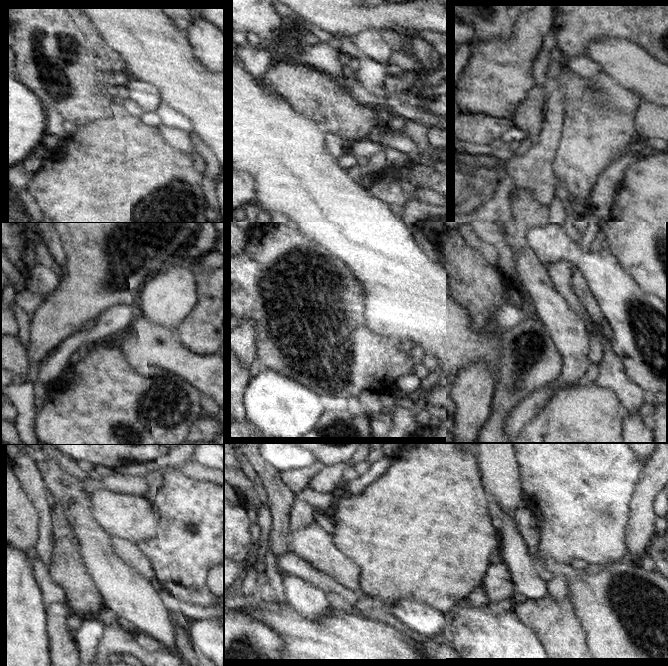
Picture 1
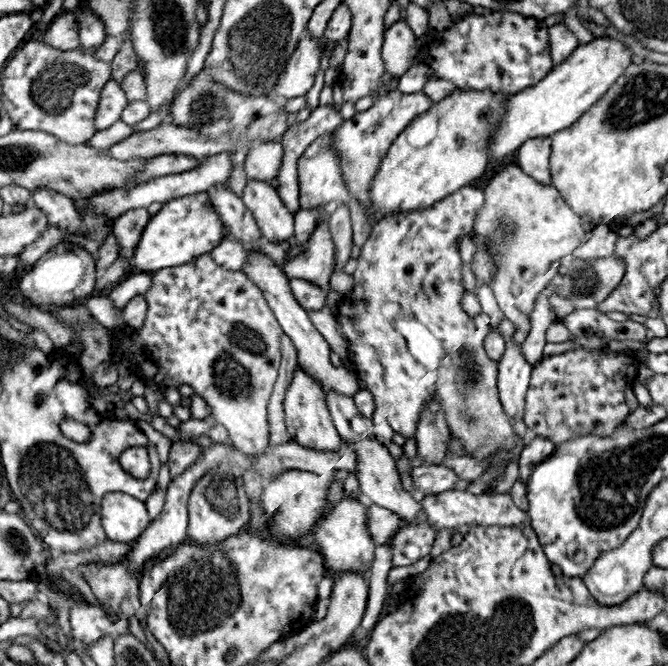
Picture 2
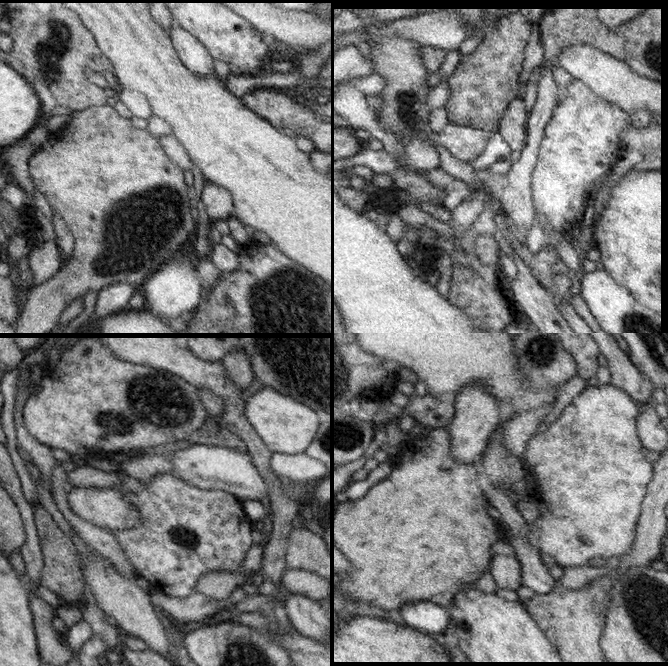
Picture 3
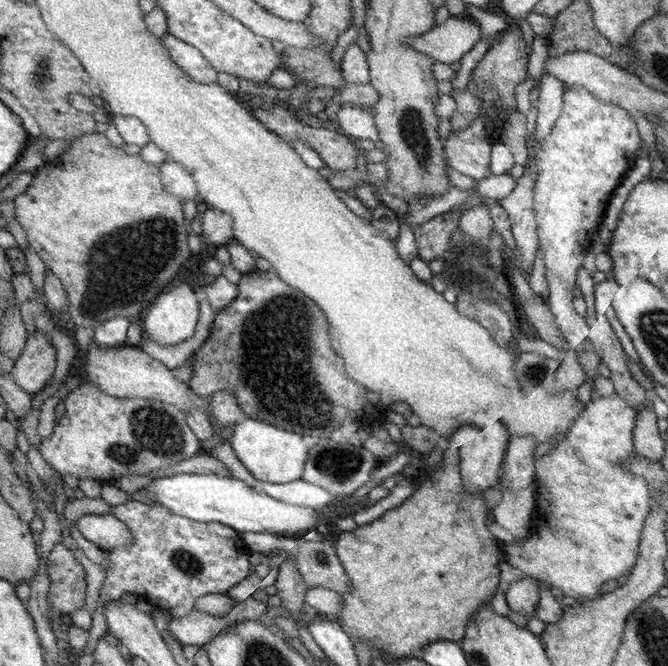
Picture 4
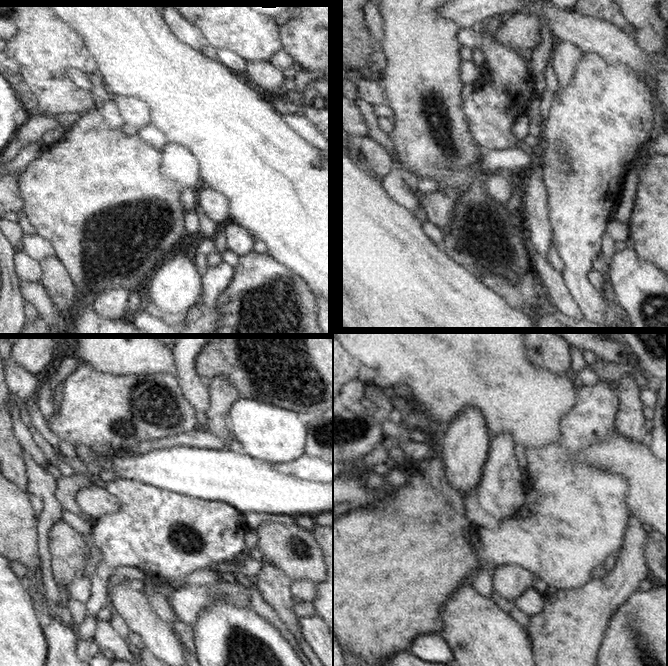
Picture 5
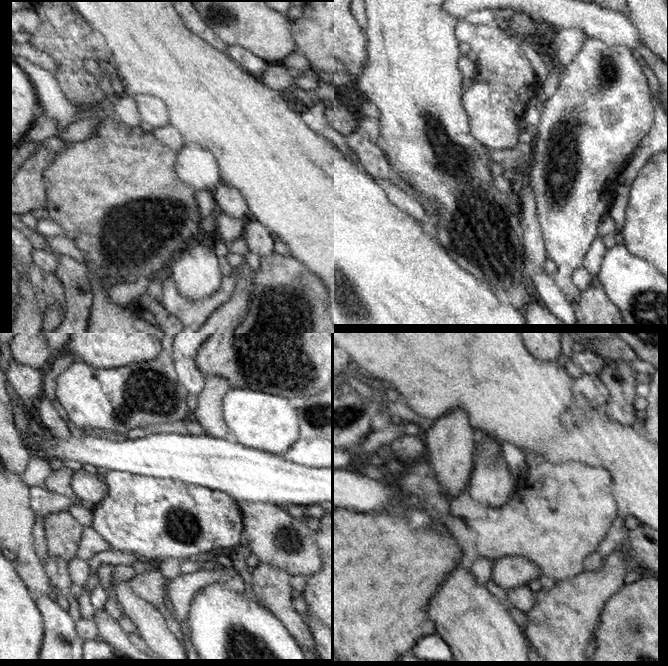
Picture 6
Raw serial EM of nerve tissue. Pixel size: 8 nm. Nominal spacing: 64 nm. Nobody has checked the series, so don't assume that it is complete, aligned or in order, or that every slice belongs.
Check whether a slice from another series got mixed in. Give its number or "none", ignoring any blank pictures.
2

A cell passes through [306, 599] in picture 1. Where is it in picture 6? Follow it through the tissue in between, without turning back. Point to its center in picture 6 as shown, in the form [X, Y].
[326, 647]

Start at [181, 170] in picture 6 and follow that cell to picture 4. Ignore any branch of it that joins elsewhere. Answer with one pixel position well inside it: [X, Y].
[175, 178]

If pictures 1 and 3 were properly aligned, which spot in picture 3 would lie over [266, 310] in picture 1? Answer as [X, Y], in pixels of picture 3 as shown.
[263, 325]

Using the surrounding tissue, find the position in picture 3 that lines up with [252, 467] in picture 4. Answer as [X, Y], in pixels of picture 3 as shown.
[264, 438]

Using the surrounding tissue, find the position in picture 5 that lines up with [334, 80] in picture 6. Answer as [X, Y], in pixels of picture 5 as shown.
[347, 79]

